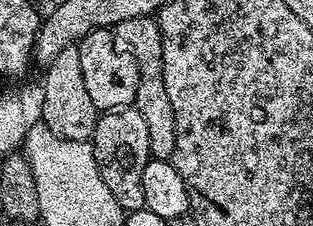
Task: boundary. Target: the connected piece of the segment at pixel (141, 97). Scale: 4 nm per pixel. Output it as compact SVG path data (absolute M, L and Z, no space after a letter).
M138 16L128 18L126 22L115 25L114 34L119 43L133 54L139 71L139 85L135 95L134 107L145 118L149 129L149 150L157 160L170 160L175 149L175 119L169 106L169 94L165 90L163 77L163 32L155 16Z

